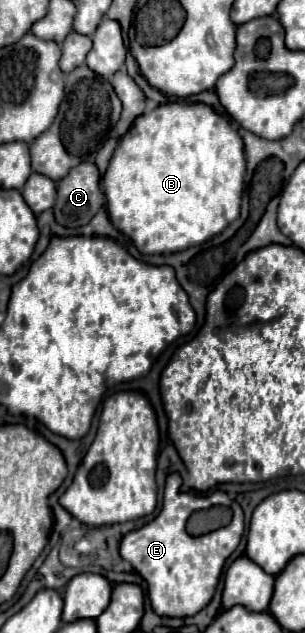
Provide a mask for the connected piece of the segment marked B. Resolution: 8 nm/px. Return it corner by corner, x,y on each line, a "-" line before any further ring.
169,102
169,104
157,106
149,114
143,114
143,116
139,116
139,120
135,120
135,124
129,128
129,132
119,140
105,174
107,174
107,184
103,178
103,186
105,186
105,198
107,198
107,212
109,212
109,218
115,224
115,228
119,228
123,234
127,234
135,242
135,246
141,254
179,252
179,250
185,250
189,246
203,244
205,240
223,232
233,220
239,218
239,206
241,206
241,194
243,194
243,176
245,176
243,140
241,140
239,132
231,126
231,122
225,116
217,114
209,104
203,104
203,102
193,102
193,104

